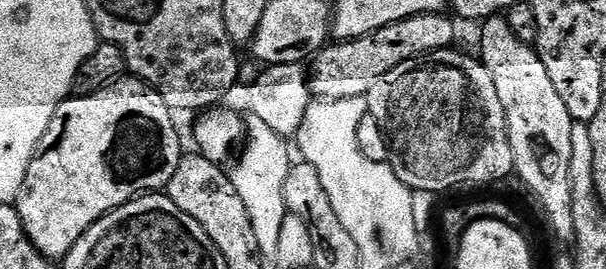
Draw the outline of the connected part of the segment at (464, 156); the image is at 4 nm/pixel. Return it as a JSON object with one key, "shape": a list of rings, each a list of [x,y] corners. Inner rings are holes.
{"shape":[[[449,48],[447,50],[435,50],[433,54],[423,54],[414,60],[406,60],[406,64],[398,64],[398,68],[386,72],[386,76],[382,76],[382,80],[378,80],[378,84],[374,84],[374,88],[370,88],[366,97],[369,114],[374,116],[374,120],[378,120],[378,128],[382,128],[382,132],[386,136],[386,144],[388,145],[387,163],[398,176],[398,180],[402,180],[402,184],[406,184],[413,192],[425,190],[428,194],[440,194],[443,190],[450,189],[451,186],[464,186],[467,182],[472,186],[484,186],[487,182],[500,182],[507,174],[511,175],[515,171],[506,112],[498,98],[493,77],[490,76],[490,72],[487,71],[479,57],[471,58],[468,54],[459,54],[456,48]]]}

